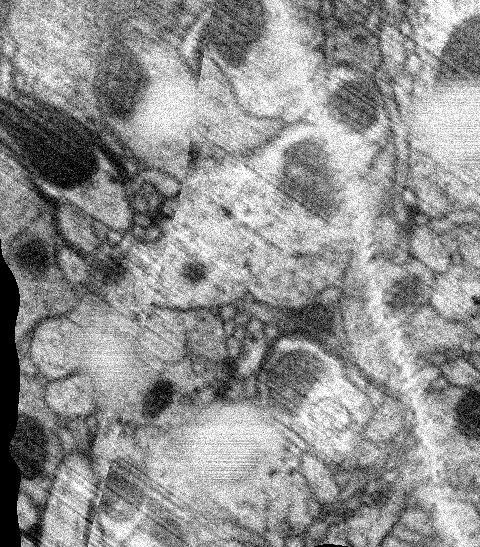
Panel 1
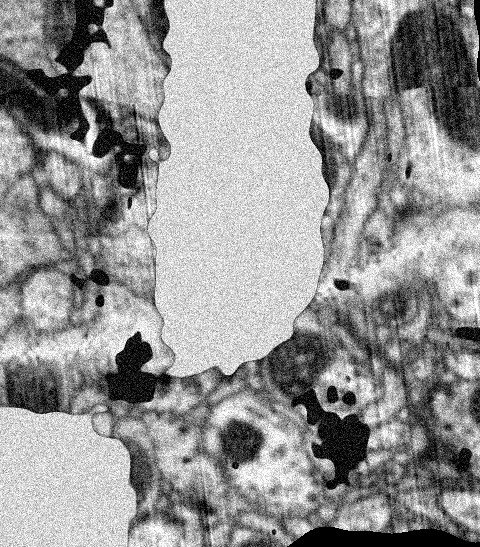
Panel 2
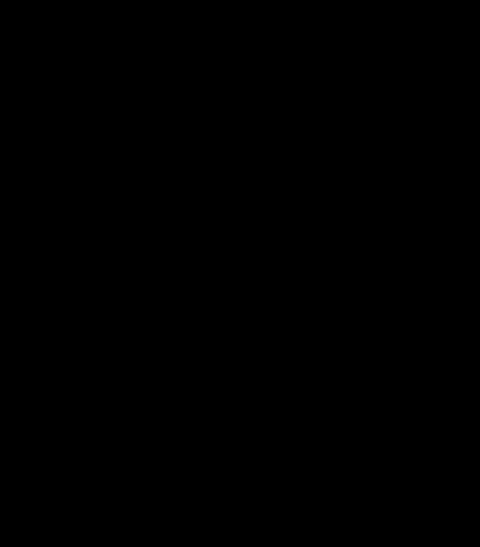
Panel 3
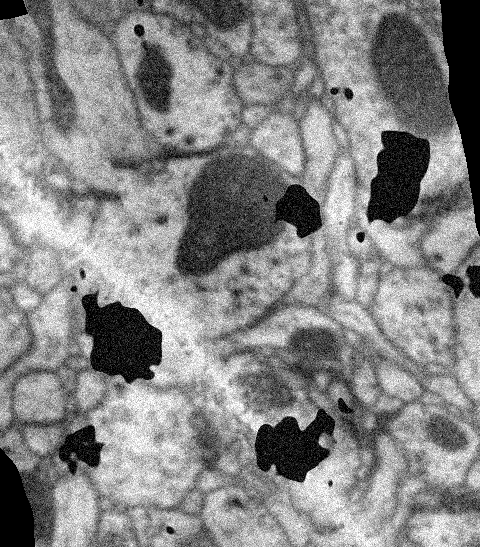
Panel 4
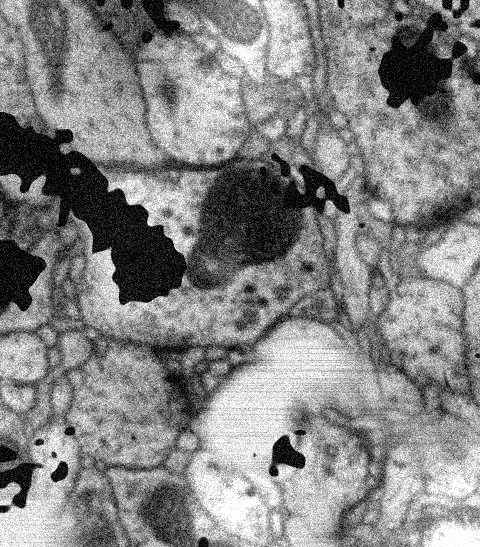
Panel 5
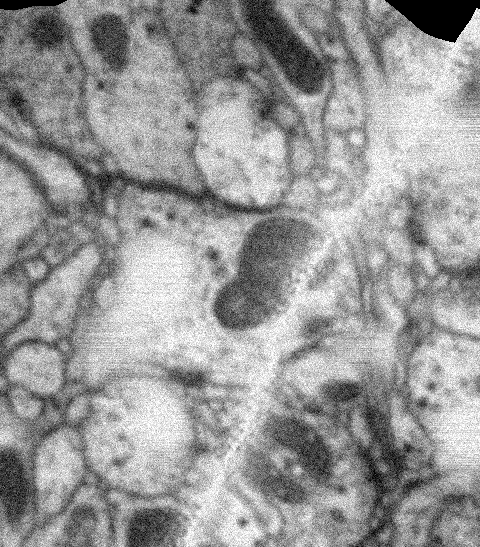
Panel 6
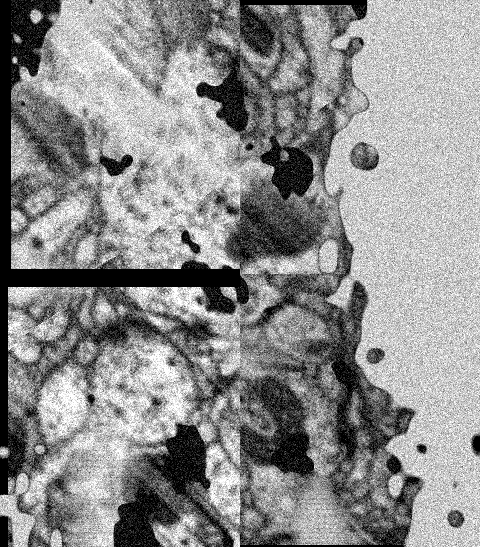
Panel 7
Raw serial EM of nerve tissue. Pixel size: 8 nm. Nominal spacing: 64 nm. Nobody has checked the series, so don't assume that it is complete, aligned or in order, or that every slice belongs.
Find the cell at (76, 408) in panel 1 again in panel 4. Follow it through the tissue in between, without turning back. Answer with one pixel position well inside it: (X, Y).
(42, 440)

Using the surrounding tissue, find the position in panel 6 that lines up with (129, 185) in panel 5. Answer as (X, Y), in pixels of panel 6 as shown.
(169, 215)

